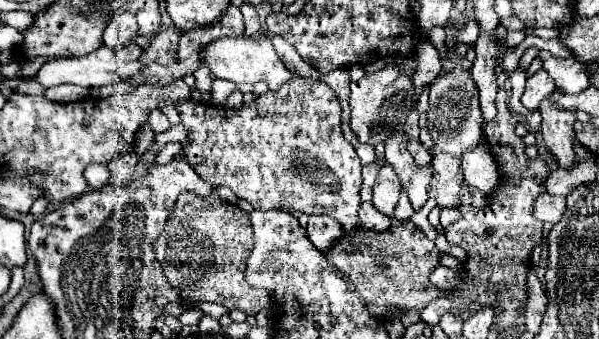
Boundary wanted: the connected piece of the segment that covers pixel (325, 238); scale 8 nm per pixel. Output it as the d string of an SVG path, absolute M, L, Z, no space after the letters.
M309 216L307 236L319 250L327 250L341 236L341 224L331 216Z

